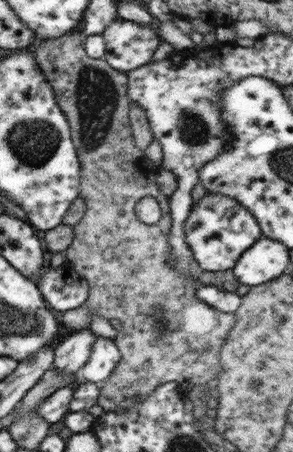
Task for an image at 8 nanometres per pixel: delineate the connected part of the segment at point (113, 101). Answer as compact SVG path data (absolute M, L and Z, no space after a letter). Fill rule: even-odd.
M73 30L69 31L66 35L63 35L58 39L42 39L42 41L37 42L34 45L35 60L41 67L41 70L46 76L48 83L52 86L55 100L58 102L62 113L64 113L66 116L71 130L71 139L74 148L76 149L76 154L78 155L81 168L80 196L82 196L82 198L84 198L84 202L86 202L85 216L82 217L82 219L78 221L76 225L73 225L74 239L65 250L67 264L69 264L72 269L76 270L76 272L82 276L82 279L89 281L89 294L87 300L82 305L80 305L80 307L65 311L64 315L62 315L62 321L63 325L67 326L70 331L80 331L82 329L89 329L91 326L91 321L93 320L93 317L91 316L93 313L97 313L104 319L108 320L112 318L120 319L122 326L116 332L115 339L117 340L117 348L121 353L121 358L120 361L116 364L114 371L111 373L111 376L107 380L104 380L103 383L100 383L100 396L98 396L97 405L104 408L105 412L119 409L118 412L120 414L128 414L131 412L131 409L134 407L135 403L140 403L139 401L143 400L148 394L151 393L153 389L156 389L160 385L164 385L166 382L175 381L182 387L187 387L190 383L194 383L195 385L206 384L211 379L218 377L219 373L221 372L221 363L219 363L219 349L222 347L223 341L227 338L230 329L232 329L232 326L234 325L235 313L224 313L223 311L210 307L206 302L203 302L197 296L197 286L199 285L197 283L198 281L182 277L182 275L180 275L176 269L172 269L172 267L168 265L168 257L171 257L169 235L172 225L169 198L160 193L158 184L155 182L157 178L157 169L155 166L151 164L149 160L147 160L146 153L144 153L144 151L134 146L129 120L130 99L127 94L129 84L128 74L119 72L117 69L110 67L110 64L103 58L94 59L93 57L90 57L85 52L83 42L84 39L82 38L82 34L76 30ZM144 197L154 198L154 201L158 202L160 210L162 210L161 217L155 224L149 225L146 224L146 221L138 220L138 213L135 213L136 203L138 203L138 201ZM174 331L176 331L176 333L180 333L180 335L184 335L184 339L190 339L190 341L186 343L186 347L188 347L188 353L172 353L172 349L170 349L170 347L174 347L174 345L170 345L170 337L174 335Z

